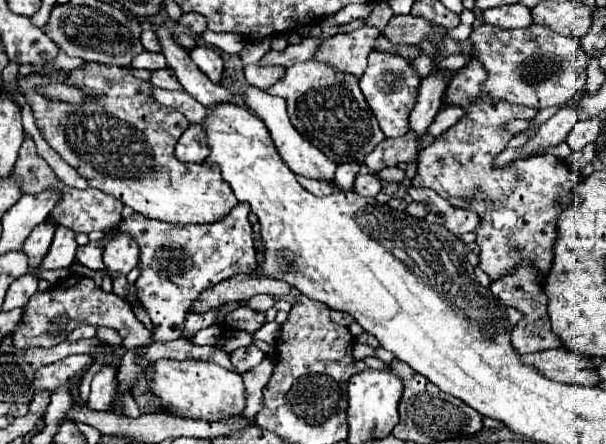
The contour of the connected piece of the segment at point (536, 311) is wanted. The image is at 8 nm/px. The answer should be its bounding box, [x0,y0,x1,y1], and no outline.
[490,261,562,353]

